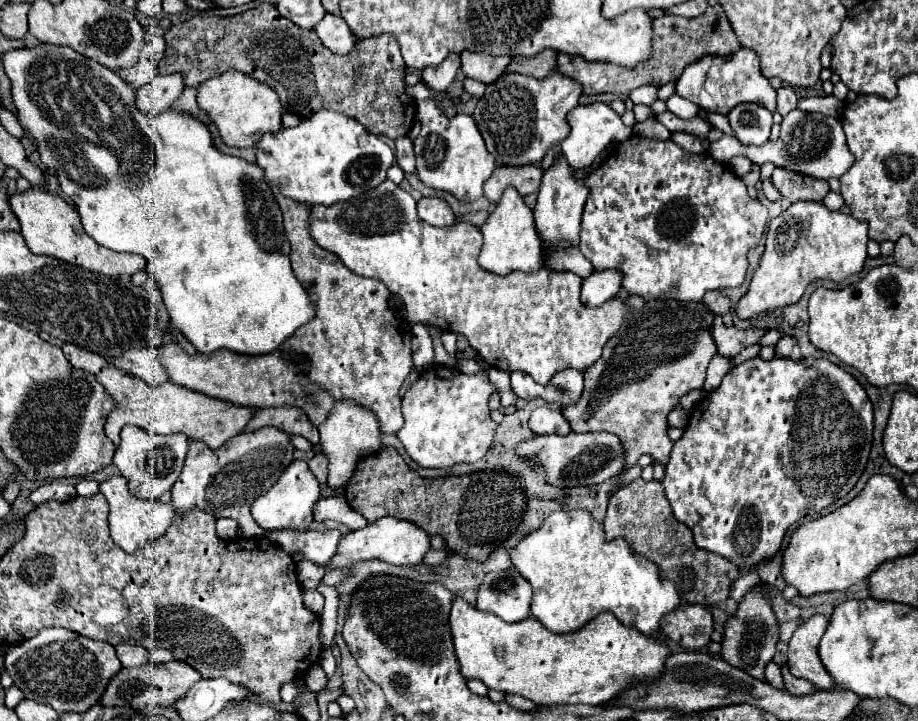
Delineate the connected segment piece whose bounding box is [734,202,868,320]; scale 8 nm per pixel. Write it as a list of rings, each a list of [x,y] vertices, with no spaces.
[[[796,202],[776,216],[766,234],[766,250],[750,280],[748,292],[738,300],[734,312],[746,320],[796,304],[812,280],[826,278],[842,282],[864,268],[868,224],[844,212],[832,212],[822,202]]]

